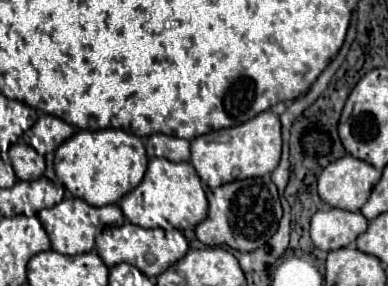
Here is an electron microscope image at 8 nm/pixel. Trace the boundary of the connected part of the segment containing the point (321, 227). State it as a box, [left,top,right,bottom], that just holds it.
[310,207,368,251]

